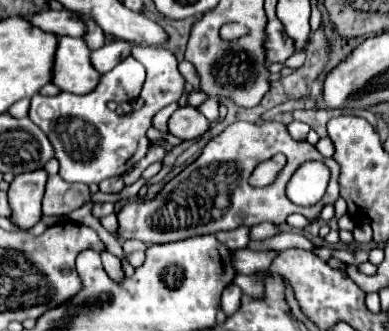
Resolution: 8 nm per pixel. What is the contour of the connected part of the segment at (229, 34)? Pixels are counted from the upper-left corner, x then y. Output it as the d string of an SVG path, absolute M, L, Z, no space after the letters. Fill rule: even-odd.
M229 23L229 26L223 26L221 30L223 30L221 36L223 36L225 40L233 40L233 38L244 36L248 32L247 28L239 23Z

